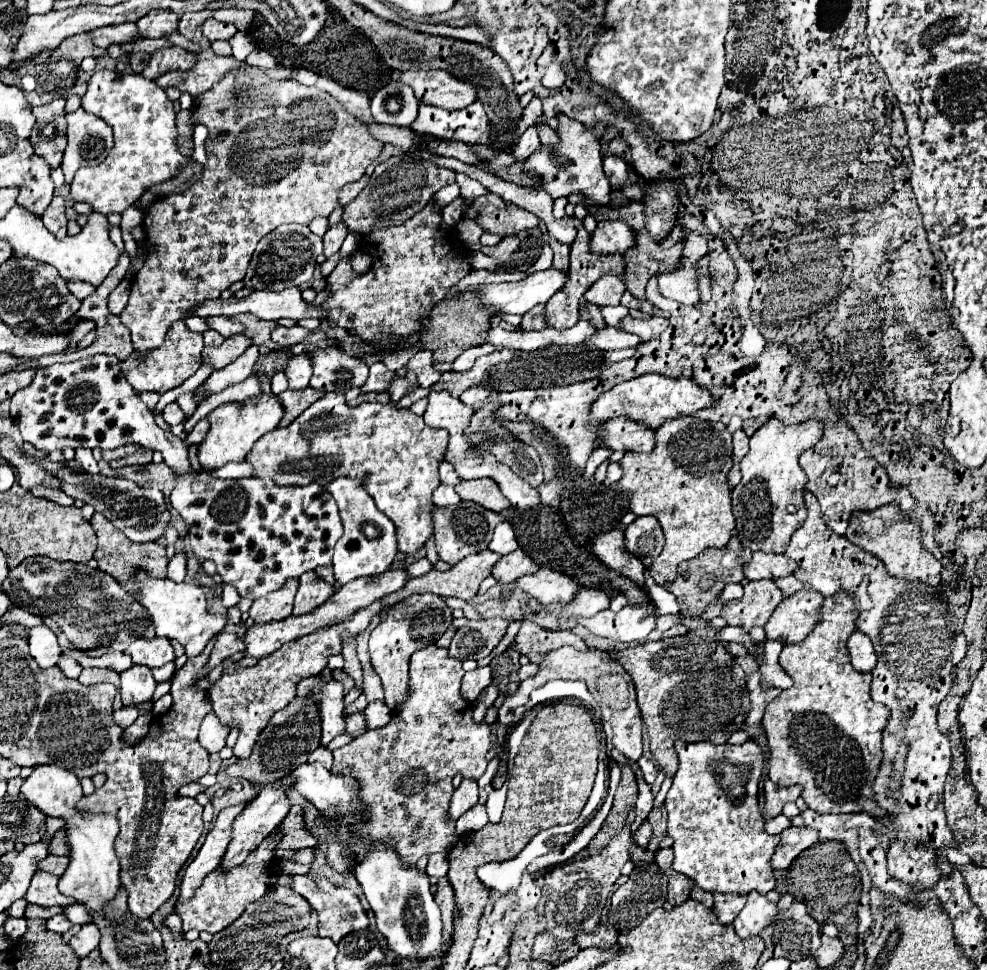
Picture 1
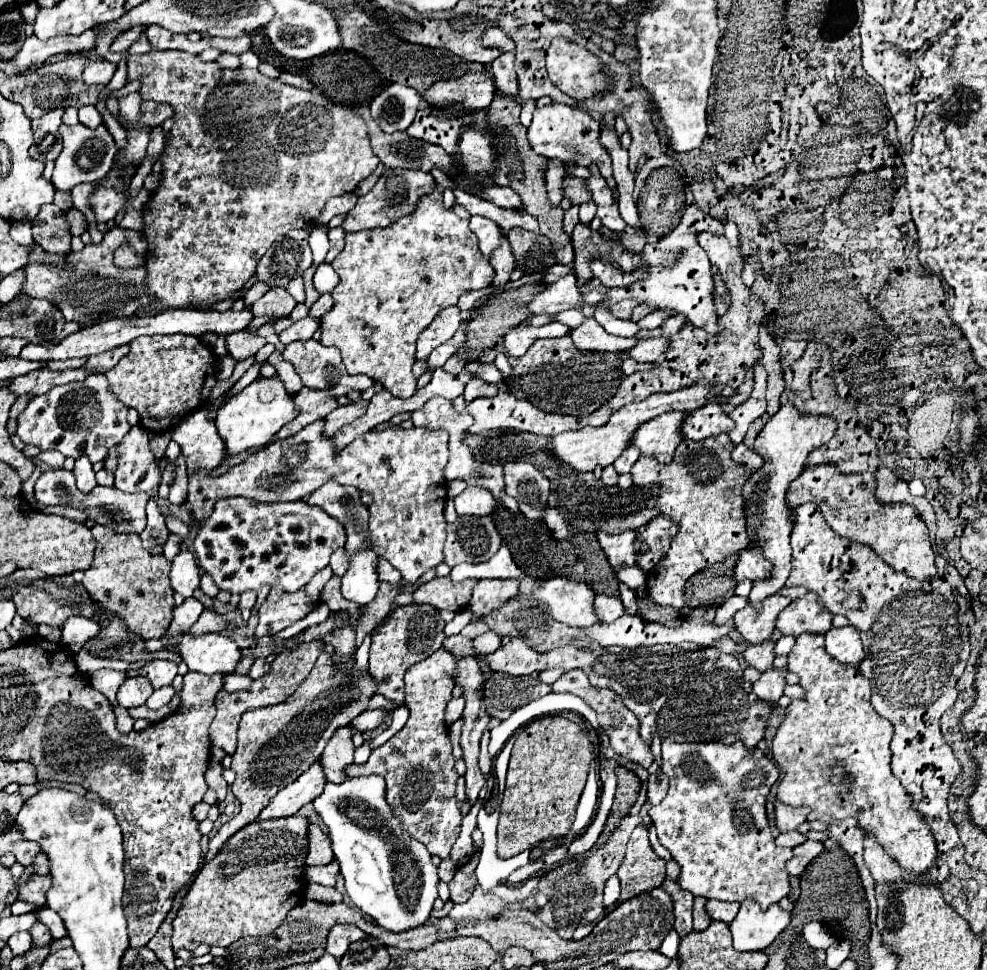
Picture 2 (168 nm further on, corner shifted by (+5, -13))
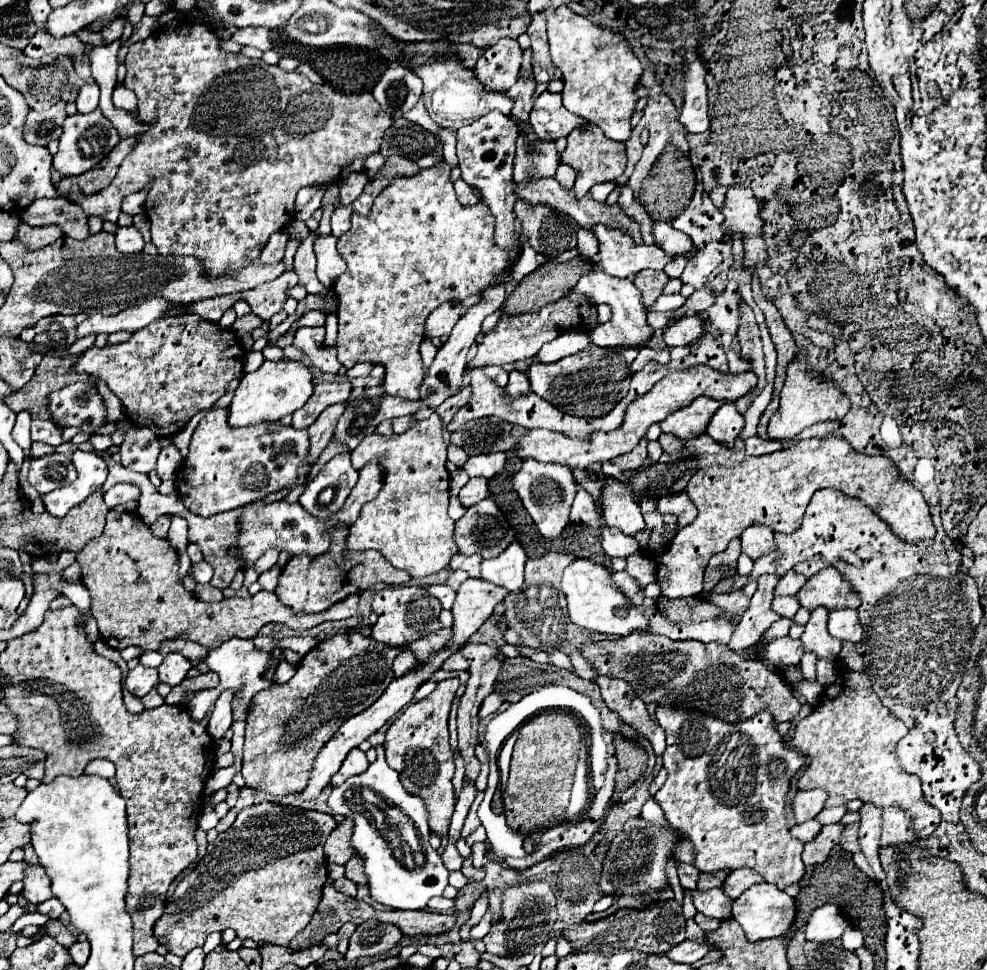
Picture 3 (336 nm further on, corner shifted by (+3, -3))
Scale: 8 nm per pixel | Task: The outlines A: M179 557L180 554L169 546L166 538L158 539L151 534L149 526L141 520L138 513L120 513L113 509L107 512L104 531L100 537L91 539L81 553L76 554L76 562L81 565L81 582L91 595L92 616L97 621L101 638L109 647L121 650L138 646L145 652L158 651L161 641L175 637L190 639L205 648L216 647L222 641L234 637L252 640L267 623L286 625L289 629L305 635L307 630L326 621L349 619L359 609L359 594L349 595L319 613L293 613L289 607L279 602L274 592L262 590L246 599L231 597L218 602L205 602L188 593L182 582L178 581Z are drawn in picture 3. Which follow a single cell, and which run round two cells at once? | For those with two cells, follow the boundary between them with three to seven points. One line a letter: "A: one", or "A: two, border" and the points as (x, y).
A: one

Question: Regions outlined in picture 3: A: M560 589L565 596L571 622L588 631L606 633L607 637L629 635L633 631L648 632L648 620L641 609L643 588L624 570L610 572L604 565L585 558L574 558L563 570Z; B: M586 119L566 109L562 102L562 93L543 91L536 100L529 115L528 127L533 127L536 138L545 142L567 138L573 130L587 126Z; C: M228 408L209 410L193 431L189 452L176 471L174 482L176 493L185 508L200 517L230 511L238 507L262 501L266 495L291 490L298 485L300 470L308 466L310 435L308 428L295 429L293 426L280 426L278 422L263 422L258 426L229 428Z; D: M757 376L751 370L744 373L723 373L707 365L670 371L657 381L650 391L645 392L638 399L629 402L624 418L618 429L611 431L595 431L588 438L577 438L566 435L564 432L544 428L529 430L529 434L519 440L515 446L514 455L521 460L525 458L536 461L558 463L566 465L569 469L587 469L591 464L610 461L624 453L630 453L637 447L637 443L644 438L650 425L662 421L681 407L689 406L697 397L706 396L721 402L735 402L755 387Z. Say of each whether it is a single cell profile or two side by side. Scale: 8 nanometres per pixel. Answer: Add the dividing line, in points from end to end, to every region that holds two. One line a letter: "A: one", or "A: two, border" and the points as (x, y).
A: two, border (612, 572), (612, 583), (633, 604), (640, 607)
B: one
C: one
D: one

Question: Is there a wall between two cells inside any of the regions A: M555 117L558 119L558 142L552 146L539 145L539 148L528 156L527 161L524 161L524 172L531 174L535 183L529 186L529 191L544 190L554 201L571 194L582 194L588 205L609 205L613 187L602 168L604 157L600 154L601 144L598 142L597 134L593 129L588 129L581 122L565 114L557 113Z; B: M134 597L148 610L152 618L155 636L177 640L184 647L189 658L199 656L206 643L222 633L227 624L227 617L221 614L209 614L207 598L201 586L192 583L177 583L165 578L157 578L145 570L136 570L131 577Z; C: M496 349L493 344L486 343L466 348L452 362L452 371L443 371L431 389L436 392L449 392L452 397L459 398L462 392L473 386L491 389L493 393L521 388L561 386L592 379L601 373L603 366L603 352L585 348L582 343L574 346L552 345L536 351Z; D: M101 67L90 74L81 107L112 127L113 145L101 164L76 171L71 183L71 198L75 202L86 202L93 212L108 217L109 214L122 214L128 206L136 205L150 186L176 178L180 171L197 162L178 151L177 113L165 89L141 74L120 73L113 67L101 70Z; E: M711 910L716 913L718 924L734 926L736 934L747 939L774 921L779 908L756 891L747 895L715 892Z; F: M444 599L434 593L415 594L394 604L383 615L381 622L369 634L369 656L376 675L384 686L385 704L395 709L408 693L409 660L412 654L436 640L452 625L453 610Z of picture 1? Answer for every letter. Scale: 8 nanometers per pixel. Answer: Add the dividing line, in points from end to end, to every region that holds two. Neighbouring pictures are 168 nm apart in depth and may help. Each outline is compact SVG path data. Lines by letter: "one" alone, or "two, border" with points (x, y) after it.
A: one
B: one
C: two, border (495, 351), (481, 355), (465, 371), (452, 371)
D: one
E: two, border (747, 895), (745, 904), (737, 912), (731, 924)
F: one

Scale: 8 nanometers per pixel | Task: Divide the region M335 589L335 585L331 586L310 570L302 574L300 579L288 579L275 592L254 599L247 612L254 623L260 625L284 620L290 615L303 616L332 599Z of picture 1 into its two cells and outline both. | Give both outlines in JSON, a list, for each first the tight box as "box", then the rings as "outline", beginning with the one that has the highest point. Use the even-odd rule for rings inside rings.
[{"box":[291,570,335,616],"outline":[[[312,570],[302,574],[291,616],[303,616],[314,612],[316,608],[323,606],[325,602],[332,599],[335,589],[335,585],[331,586]]]},{"box":[248,579,299,625],"outline":[[[288,579],[283,587],[275,592],[253,600],[248,614],[255,624],[264,625],[268,622],[279,621],[288,618],[292,614],[299,579]]]}]

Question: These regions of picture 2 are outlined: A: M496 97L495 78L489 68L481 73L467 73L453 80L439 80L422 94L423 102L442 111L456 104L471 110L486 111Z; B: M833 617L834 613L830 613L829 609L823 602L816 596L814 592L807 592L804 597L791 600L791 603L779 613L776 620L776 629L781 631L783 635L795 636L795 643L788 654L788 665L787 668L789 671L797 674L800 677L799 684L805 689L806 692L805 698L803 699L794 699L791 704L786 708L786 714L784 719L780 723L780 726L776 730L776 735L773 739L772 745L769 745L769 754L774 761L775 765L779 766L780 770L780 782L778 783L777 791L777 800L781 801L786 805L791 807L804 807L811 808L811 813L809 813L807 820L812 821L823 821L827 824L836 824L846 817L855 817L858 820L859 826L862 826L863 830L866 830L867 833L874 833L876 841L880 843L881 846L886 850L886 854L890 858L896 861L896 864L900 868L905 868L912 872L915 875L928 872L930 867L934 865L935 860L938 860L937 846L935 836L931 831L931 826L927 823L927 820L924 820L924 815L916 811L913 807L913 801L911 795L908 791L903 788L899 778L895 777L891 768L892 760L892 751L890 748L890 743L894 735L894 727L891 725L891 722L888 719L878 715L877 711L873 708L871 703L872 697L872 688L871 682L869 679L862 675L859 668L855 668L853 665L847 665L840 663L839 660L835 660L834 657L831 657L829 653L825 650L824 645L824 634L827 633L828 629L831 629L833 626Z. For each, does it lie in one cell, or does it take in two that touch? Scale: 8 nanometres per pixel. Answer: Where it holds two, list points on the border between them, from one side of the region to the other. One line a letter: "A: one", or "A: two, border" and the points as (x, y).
A: one
B: two, border (823, 634), (821, 632), (802, 632), (796, 637)

